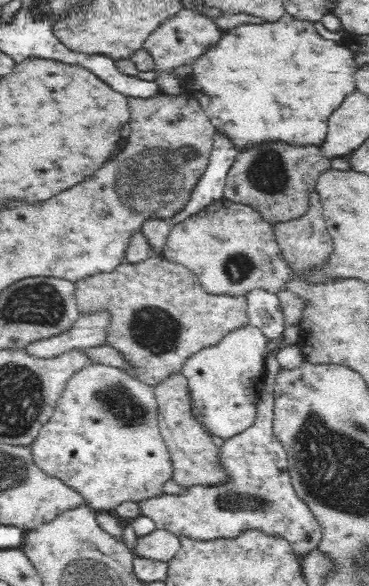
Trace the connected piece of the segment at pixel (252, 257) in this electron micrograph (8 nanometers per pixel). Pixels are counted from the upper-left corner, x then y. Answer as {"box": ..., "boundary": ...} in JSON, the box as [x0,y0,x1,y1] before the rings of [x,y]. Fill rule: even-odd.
{"box":[161,198,289,296],"boundary":[[[224,198],[214,200],[197,214],[187,218],[183,224],[171,226],[167,240],[161,248],[161,257],[170,263],[181,264],[191,269],[199,276],[202,286],[208,292],[229,293],[235,296],[244,296],[251,288],[265,288],[276,294],[286,288],[285,281],[289,272],[280,248],[272,236],[270,222],[256,209]]]}

